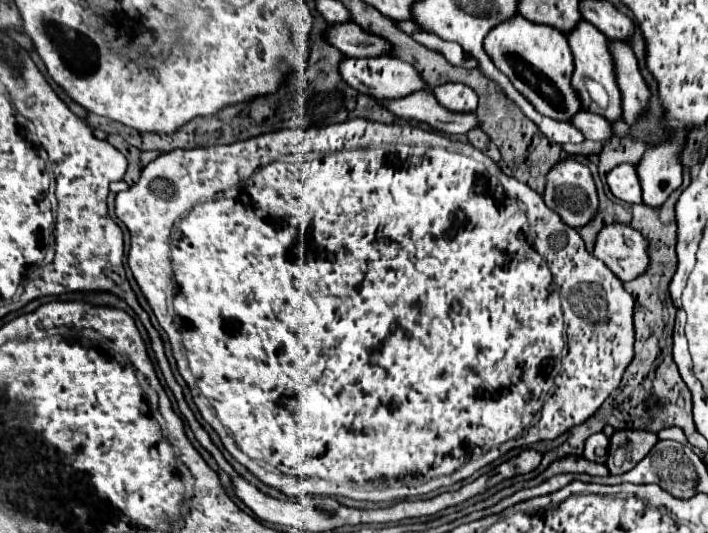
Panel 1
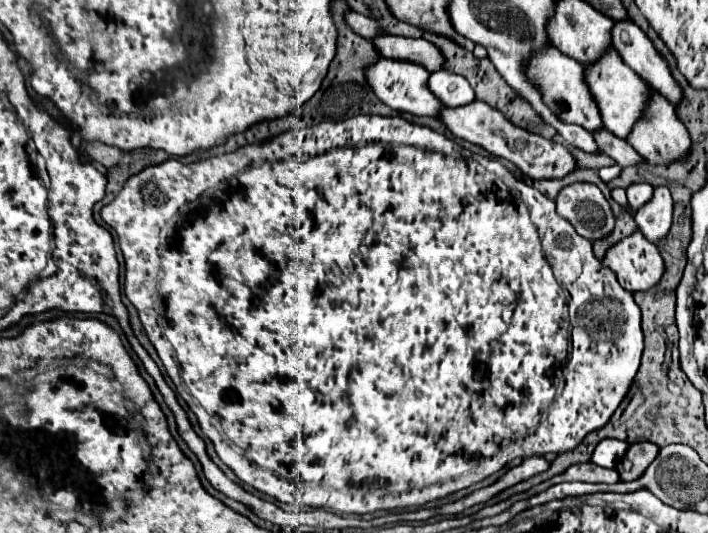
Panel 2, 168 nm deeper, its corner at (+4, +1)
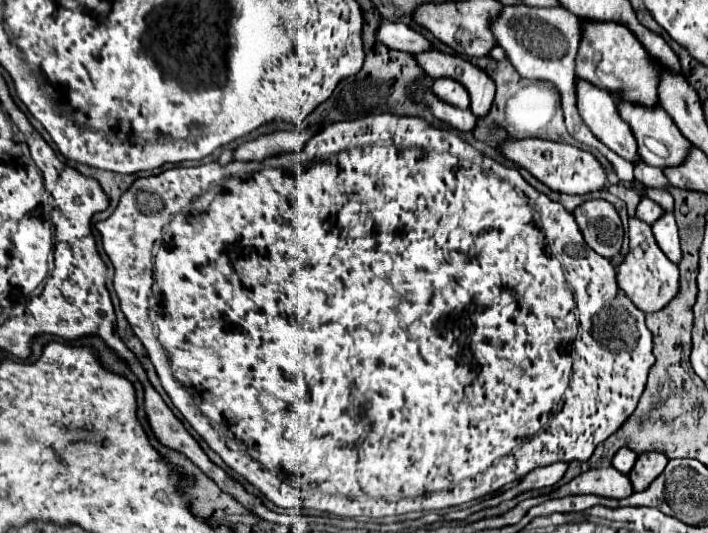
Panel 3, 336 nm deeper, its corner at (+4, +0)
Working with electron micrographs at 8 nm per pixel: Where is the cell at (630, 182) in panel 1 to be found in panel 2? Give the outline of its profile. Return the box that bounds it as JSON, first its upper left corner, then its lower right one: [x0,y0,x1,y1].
[626,183,654,211]

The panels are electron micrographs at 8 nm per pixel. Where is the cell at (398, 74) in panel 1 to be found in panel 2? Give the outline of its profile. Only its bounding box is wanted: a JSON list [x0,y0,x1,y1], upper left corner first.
[366,59,444,117]

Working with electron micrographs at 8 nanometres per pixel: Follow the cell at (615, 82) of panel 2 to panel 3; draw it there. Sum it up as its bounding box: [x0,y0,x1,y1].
[616,100,690,168]

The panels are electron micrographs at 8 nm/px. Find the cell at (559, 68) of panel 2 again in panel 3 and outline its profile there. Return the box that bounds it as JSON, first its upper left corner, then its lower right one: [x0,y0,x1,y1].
[576,78,638,162]

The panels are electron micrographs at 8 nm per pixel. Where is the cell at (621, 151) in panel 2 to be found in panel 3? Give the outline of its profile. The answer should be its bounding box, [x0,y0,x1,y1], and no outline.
[634,158,668,188]

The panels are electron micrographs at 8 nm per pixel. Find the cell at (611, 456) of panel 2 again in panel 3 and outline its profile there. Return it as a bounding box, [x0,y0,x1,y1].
[612,448,638,474]

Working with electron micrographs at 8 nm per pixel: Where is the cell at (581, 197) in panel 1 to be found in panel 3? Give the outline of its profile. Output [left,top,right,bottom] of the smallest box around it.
[572,200,624,258]

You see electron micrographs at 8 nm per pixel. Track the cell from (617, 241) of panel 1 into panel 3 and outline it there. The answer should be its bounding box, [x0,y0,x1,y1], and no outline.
[616,218,678,312]

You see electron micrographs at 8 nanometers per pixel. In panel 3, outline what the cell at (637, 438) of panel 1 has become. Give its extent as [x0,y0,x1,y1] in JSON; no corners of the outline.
[630,452,668,490]

